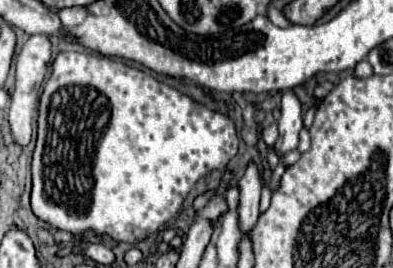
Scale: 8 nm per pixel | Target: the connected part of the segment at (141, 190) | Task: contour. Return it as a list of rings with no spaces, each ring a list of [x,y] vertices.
[[[60,52],[56,60],[52,62],[52,74],[44,86],[42,98],[40,98],[40,110],[38,110],[38,140],[36,140],[36,150],[34,150],[34,160],[32,160],[32,210],[40,220],[46,220],[50,226],[66,232],[106,232],[114,242],[138,242],[152,232],[156,232],[160,226],[164,226],[182,206],[184,198],[188,196],[190,188],[206,176],[210,170],[224,168],[238,152],[238,136],[234,130],[234,124],[218,114],[210,112],[208,108],[196,104],[192,98],[184,96],[176,88],[154,80],[150,74],[116,62],[112,58],[100,56],[96,52]]]

